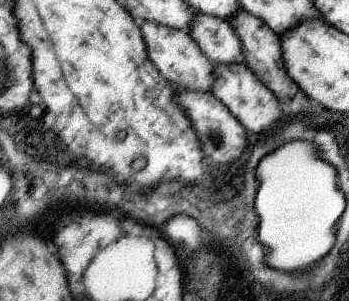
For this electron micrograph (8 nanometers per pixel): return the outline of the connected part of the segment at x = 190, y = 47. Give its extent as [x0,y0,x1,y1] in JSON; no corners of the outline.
[137,20,215,91]

